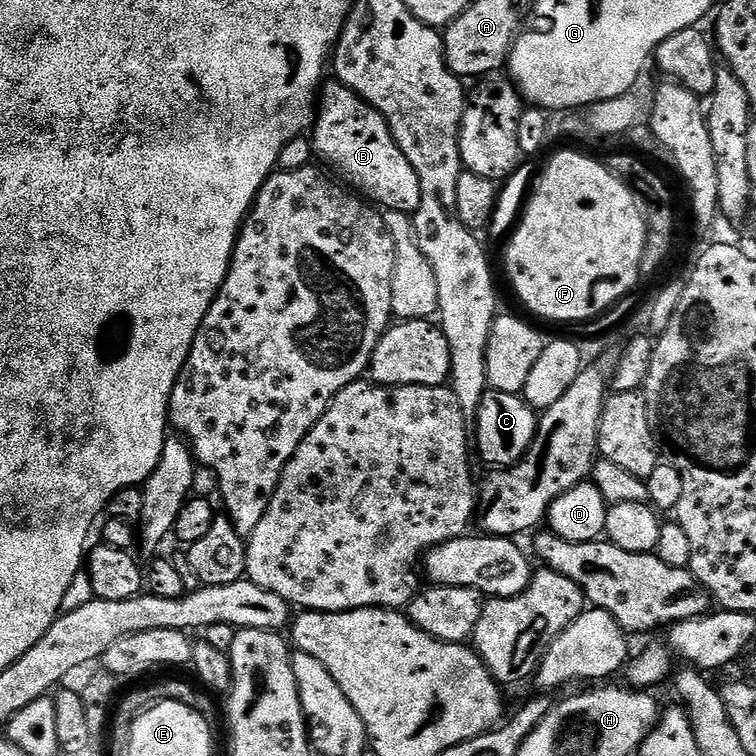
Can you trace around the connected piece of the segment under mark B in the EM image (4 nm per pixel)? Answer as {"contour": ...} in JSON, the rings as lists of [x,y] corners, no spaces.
{"contour":[[[325,83],[318,93],[314,131],[310,136],[315,155],[319,159],[321,156],[329,164],[327,167],[333,173],[341,172],[344,175],[343,183],[351,186],[361,197],[367,198],[373,205],[384,210],[400,211],[407,214],[416,212],[418,202],[422,202],[422,186],[418,182],[418,174],[414,174],[414,166],[410,166],[406,154],[402,154],[398,142],[394,142],[382,114],[378,114],[378,110],[370,107],[365,100],[358,94],[354,94],[354,90],[350,90],[345,84],[331,83]]]}

